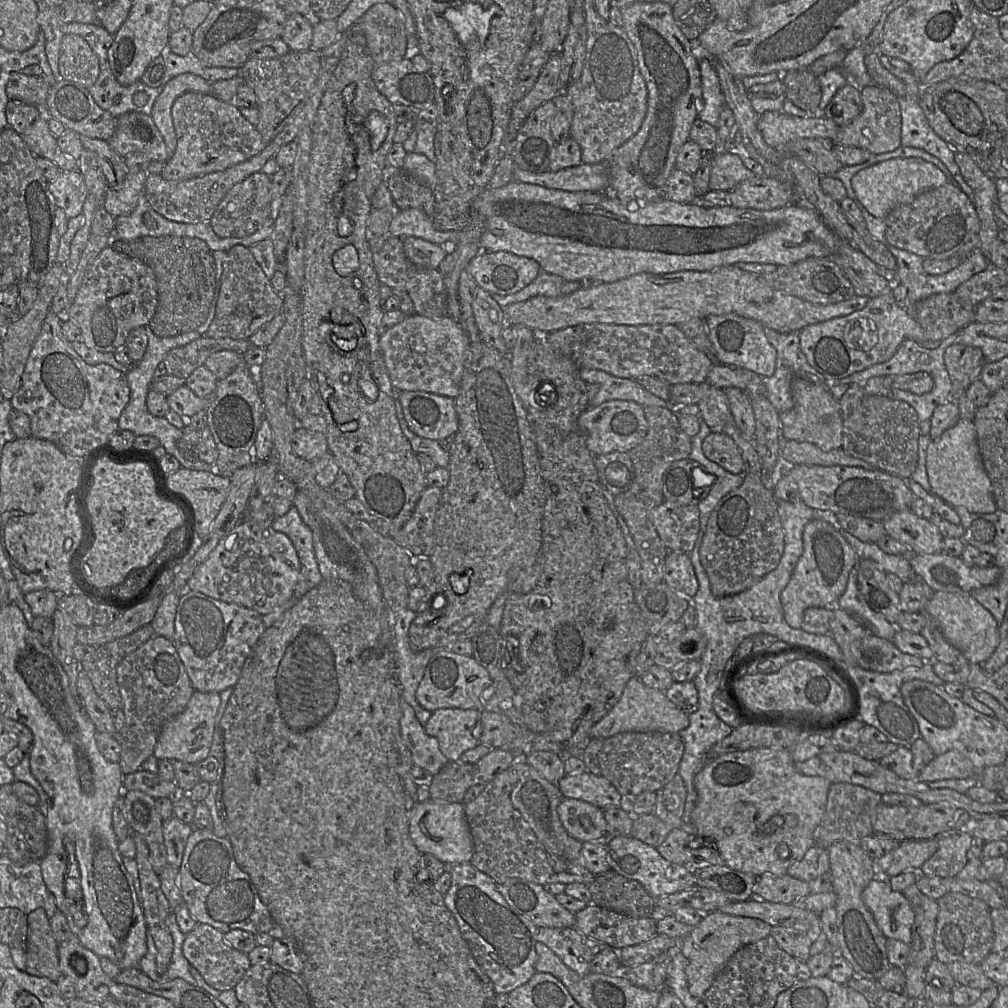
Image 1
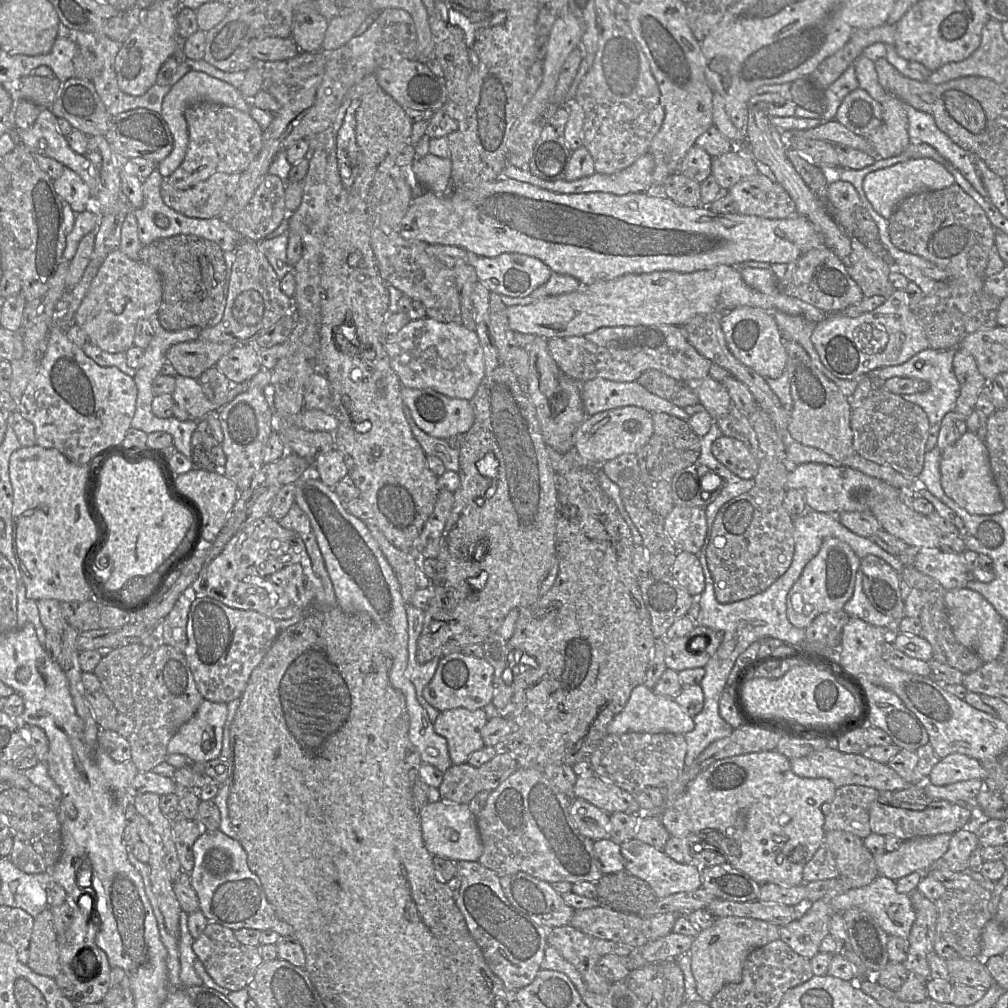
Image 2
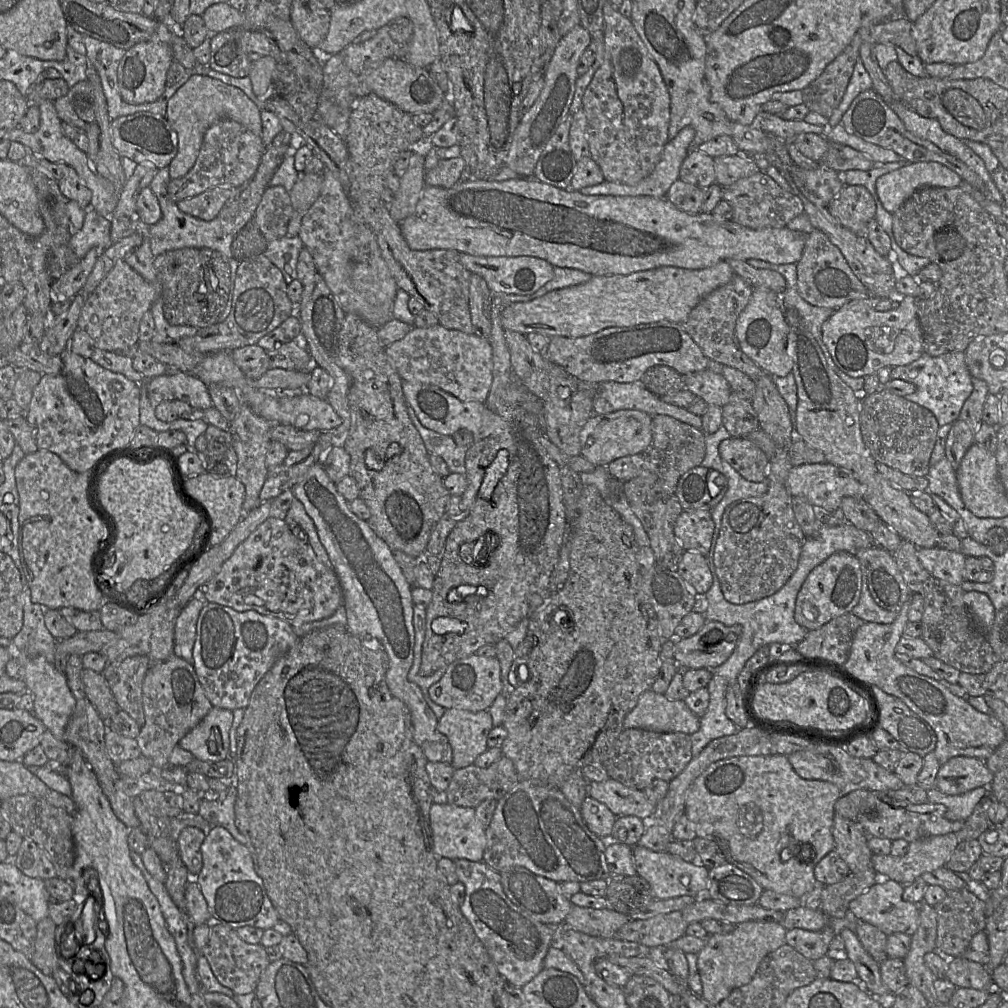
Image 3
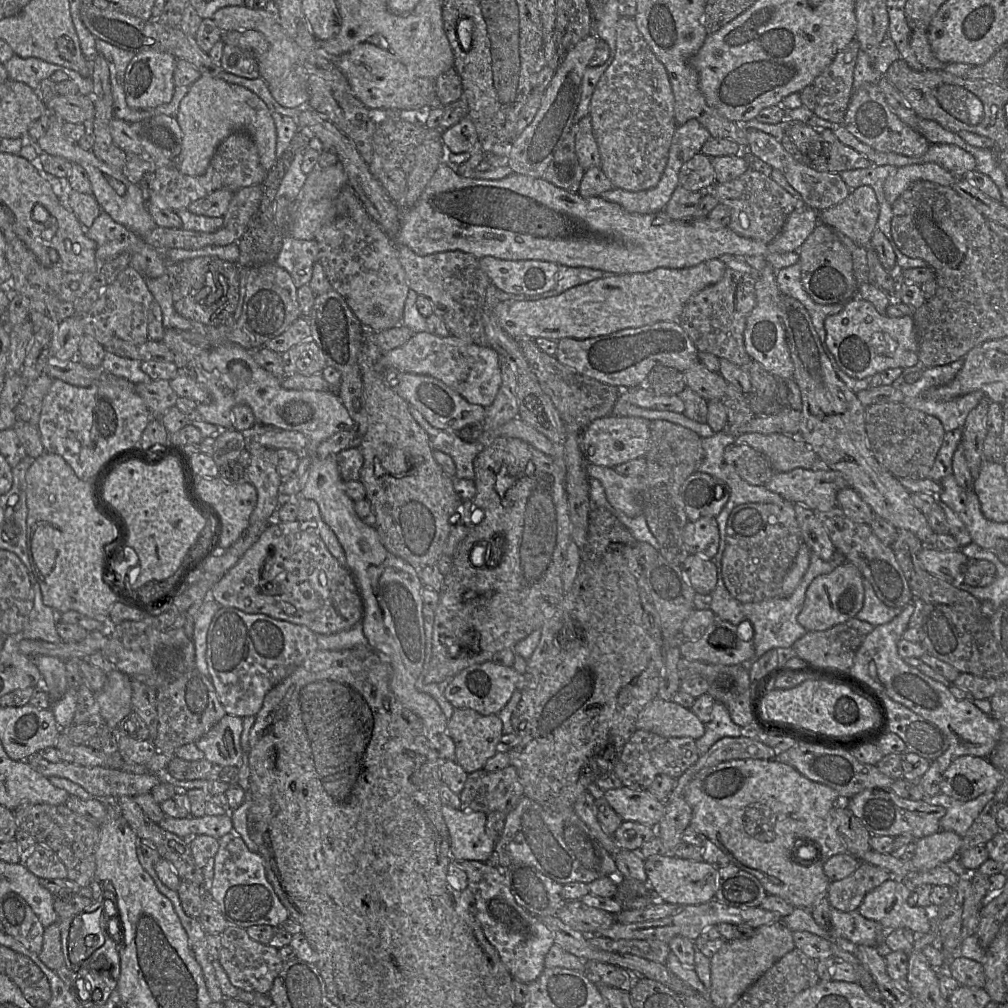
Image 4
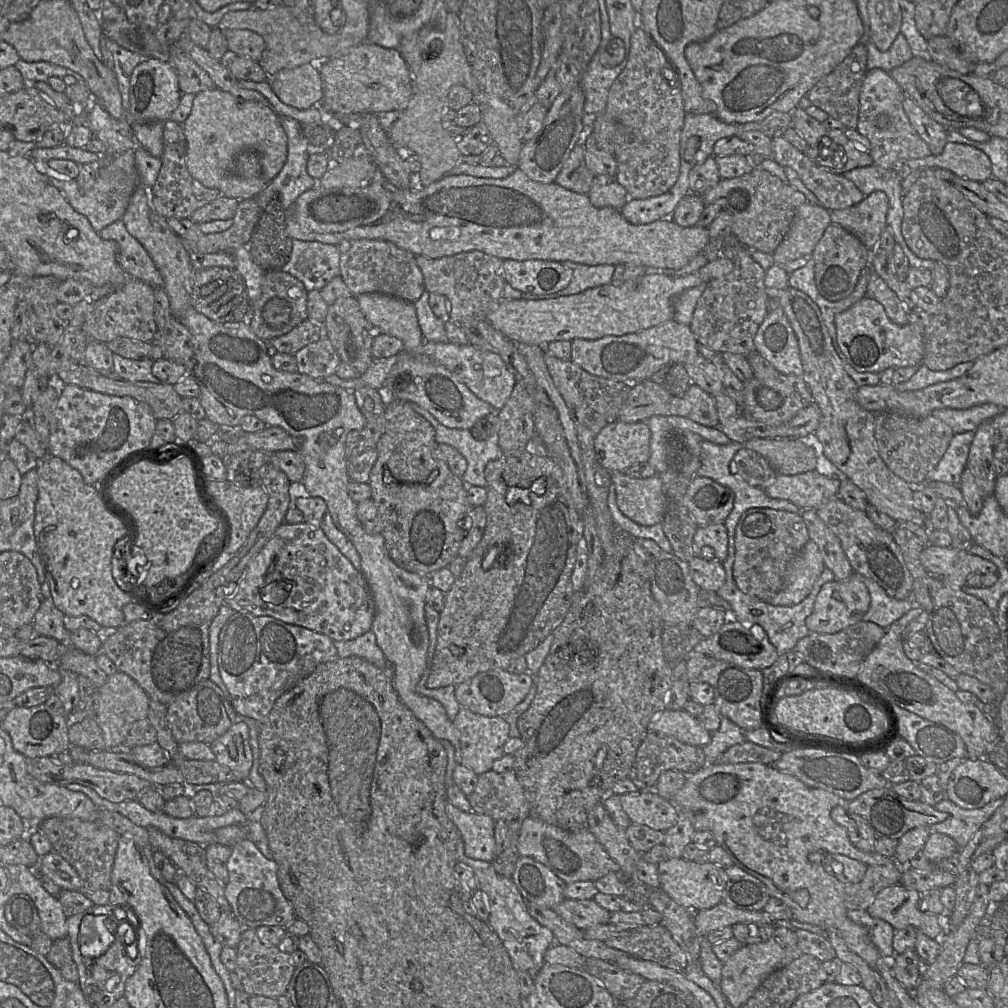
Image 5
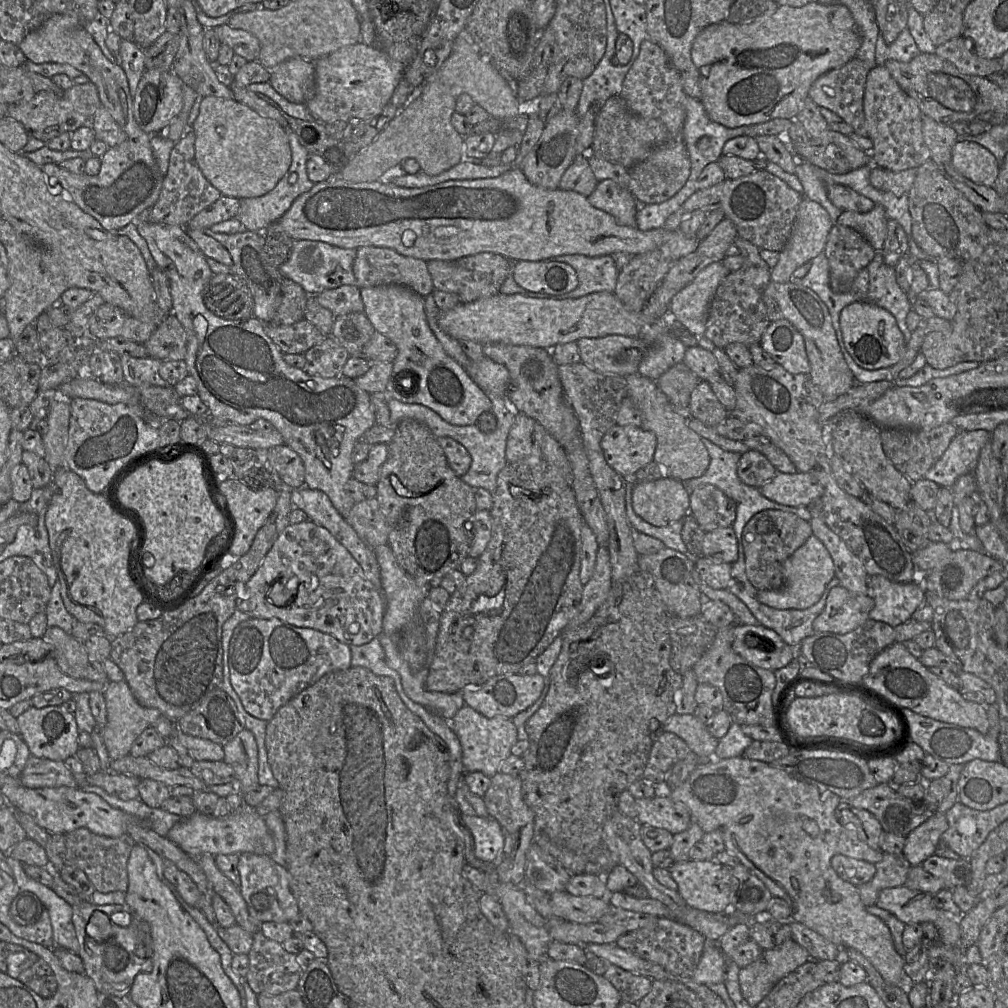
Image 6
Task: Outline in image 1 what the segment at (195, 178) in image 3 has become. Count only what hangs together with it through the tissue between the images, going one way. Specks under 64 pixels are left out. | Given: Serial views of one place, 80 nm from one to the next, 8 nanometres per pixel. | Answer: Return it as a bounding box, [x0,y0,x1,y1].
[161,94,265,180]

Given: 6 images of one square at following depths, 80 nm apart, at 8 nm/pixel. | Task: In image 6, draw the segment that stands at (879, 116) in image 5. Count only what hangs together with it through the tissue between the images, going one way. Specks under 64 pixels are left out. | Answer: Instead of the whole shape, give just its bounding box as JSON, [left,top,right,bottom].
[863,66,931,171]

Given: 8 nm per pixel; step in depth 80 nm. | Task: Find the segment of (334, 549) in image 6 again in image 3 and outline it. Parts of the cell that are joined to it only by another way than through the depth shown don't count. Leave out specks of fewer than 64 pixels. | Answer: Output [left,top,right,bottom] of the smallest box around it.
[198,517,344,630]

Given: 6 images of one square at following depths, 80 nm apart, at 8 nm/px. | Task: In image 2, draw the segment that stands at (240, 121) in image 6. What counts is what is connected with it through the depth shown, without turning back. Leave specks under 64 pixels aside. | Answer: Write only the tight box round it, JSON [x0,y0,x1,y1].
[156,71,251,179]

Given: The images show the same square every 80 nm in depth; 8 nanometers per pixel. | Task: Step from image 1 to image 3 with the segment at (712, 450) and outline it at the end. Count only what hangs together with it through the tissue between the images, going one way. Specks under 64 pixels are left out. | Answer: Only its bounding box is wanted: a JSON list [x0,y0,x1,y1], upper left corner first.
[719,439,769,482]

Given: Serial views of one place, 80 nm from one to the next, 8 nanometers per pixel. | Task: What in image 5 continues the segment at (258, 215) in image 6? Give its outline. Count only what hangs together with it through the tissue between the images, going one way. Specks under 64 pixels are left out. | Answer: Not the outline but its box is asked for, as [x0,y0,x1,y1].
[256,115,317,212]

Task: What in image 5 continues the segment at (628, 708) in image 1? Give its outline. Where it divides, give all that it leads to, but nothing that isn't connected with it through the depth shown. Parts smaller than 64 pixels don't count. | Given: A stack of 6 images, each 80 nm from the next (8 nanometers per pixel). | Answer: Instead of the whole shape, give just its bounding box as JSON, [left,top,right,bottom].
[648,709,711,748]

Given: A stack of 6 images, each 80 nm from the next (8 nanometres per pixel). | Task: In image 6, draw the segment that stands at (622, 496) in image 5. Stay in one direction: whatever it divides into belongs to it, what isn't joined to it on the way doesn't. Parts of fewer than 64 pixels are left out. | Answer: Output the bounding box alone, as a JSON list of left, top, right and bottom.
[631,476,690,526]

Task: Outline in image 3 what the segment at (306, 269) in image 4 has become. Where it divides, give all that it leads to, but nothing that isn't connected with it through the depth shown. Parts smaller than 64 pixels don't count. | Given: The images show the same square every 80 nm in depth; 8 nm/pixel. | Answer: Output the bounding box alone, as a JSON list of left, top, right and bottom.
[263,235,305,283]

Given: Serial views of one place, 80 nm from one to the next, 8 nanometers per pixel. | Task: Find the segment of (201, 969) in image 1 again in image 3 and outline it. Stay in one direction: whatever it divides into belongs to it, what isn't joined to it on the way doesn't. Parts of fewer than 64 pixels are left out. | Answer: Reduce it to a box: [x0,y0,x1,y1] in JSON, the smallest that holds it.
[200,924,271,995]

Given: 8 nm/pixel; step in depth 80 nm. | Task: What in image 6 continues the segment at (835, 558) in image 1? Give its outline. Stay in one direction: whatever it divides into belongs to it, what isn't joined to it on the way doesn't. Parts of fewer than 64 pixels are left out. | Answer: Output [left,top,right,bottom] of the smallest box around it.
[813,585,873,634]

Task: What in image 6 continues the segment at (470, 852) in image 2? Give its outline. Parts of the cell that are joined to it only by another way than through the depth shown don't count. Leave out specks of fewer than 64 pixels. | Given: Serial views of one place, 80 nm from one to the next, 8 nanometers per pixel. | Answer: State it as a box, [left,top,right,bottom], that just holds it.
[460,814,505,864]

